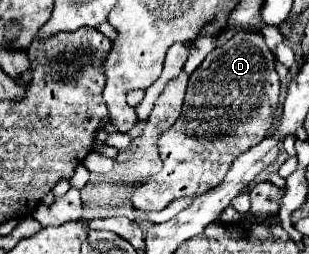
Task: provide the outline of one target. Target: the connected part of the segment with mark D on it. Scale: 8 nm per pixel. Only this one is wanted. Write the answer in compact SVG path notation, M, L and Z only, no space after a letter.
M238 31L232 39L228 39L228 43L208 53L200 67L190 75L180 119L168 131L164 131L158 141L158 151L164 161L164 167L156 175L132 185L132 205L144 211L158 211L178 197L206 193L208 189L220 185L232 161L256 143L260 143L270 133L274 123L274 111L278 107L278 95L280 77L274 69L274 55L266 47L262 33Z

